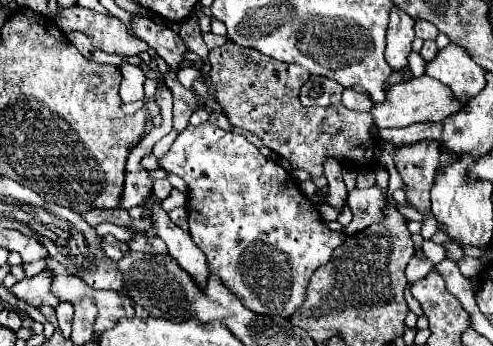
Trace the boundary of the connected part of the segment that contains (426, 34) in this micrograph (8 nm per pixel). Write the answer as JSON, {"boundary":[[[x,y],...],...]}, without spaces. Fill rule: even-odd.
{"boundary":[[[416,21],[416,37],[420,39],[436,39],[440,31],[436,29],[436,25],[428,25],[428,21]]]}

